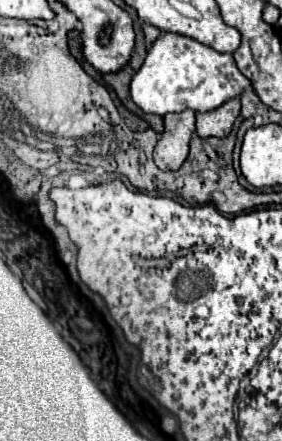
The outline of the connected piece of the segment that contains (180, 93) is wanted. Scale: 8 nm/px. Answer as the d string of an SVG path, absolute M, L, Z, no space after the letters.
M160 33L148 49L140 71L132 77L130 95L144 113L166 115L184 109L216 109L228 99L238 97L248 85L250 81L238 71L230 53L218 53L212 47L178 33Z

